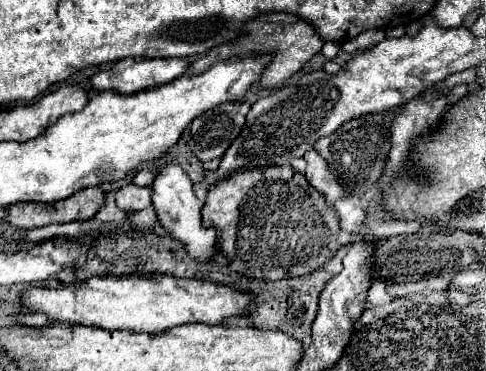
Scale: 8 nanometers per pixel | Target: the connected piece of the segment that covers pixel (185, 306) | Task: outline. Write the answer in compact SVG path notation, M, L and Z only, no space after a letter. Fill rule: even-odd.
M103 275L61 289L27 289L21 305L31 313L43 313L51 321L95 325L103 329L129 329L137 333L161 333L177 325L205 323L217 325L223 319L239 317L247 311L249 295L225 285L199 279L177 279L171 275Z

